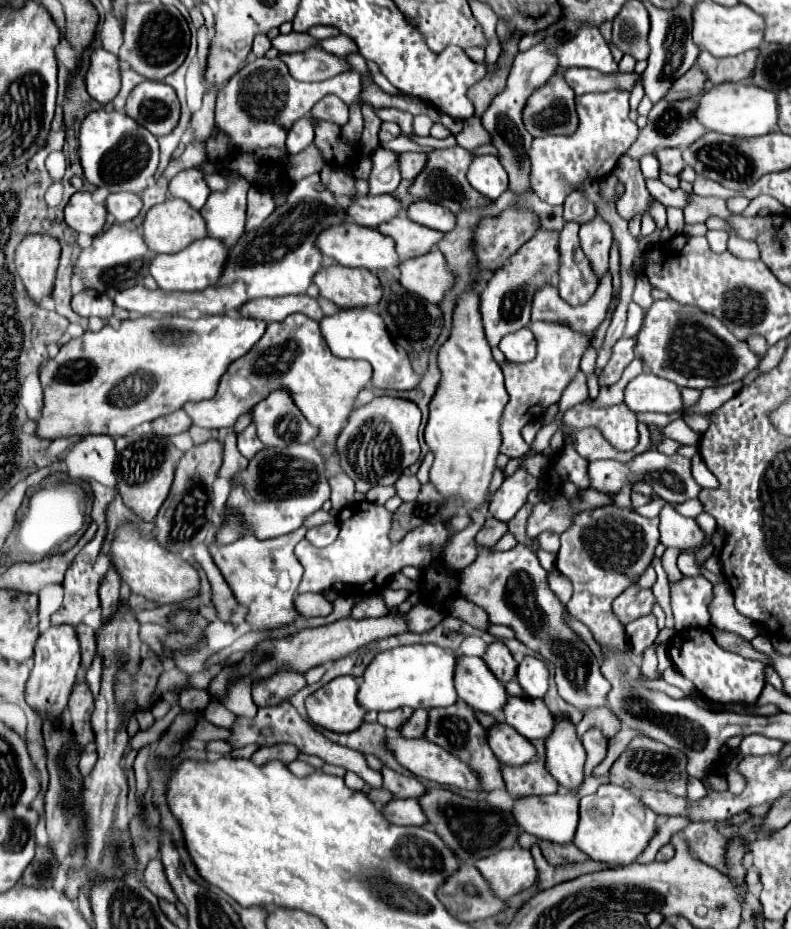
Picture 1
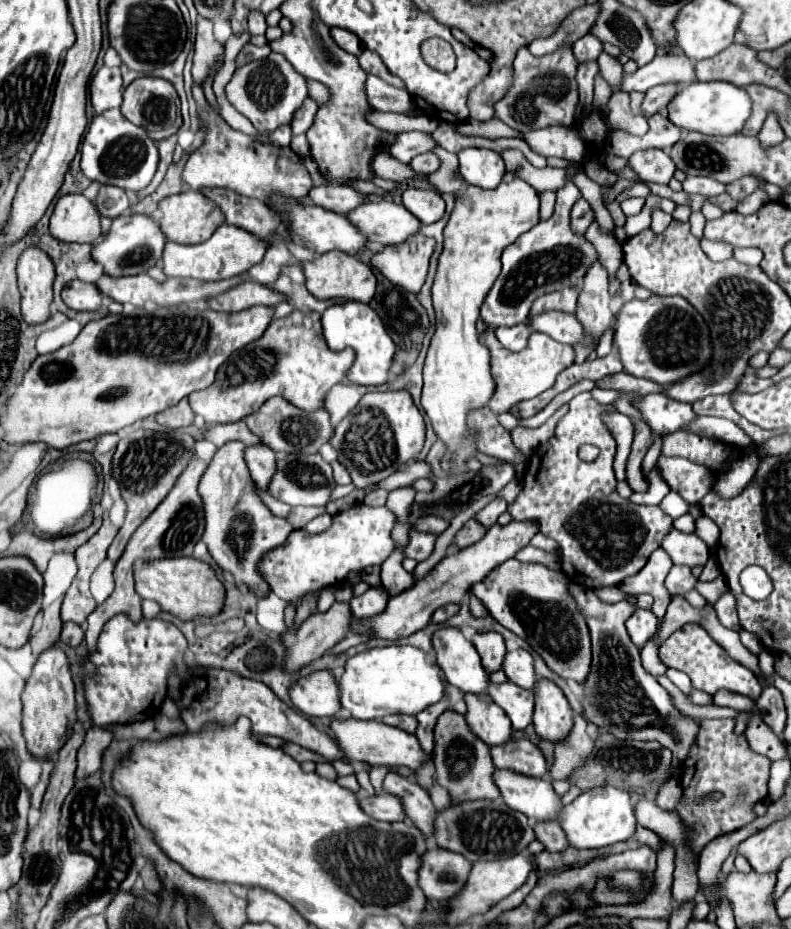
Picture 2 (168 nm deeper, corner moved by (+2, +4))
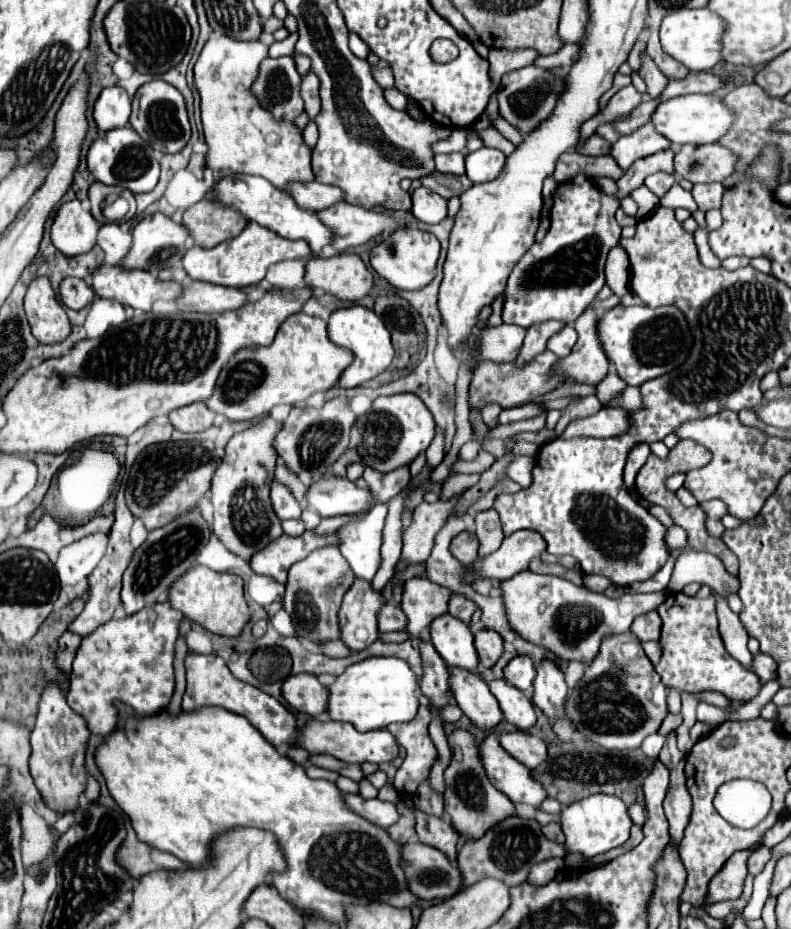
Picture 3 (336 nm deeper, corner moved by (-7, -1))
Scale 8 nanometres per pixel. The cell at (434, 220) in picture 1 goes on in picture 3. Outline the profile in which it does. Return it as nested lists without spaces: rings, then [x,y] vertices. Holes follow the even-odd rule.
[[[417,187],[411,193],[411,213],[421,221],[421,223],[439,223],[447,217],[447,199],[443,199],[439,193],[433,193],[425,187]]]

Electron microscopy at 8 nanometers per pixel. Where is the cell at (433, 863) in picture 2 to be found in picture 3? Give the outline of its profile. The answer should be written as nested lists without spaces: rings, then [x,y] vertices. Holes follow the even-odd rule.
[[[405,843],[403,845],[403,871],[407,873],[407,885],[411,885],[411,893],[419,899],[447,899],[457,893],[461,887],[461,871],[449,863],[449,859],[435,847],[423,843]]]

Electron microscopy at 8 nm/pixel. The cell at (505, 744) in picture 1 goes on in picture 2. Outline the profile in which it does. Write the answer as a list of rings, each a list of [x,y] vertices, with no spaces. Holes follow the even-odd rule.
[[[466,694],[464,700],[468,704],[466,720],[480,740],[488,746],[502,746],[512,738],[512,724],[508,716],[502,708],[498,708],[498,704],[494,704],[494,700],[490,700],[488,694]]]

